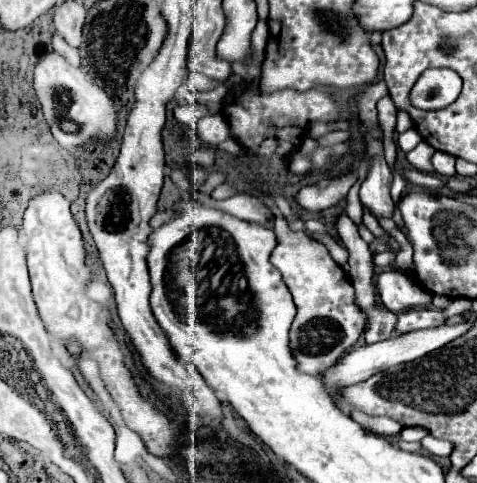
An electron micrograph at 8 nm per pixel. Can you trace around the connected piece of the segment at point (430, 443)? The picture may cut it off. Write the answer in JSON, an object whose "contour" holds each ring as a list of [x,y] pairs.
{"contour":[[[426,435],[422,441],[420,441],[420,445],[430,453],[430,455],[436,455],[436,457],[448,457],[448,453],[450,453],[450,445],[448,445],[448,441],[438,441],[438,439],[434,439],[434,437],[430,437],[430,435]]]}

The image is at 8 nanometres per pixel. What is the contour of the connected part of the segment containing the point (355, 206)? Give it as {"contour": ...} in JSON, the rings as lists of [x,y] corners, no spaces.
{"contour":[[[358,183],[348,191],[346,201],[348,201],[346,213],[348,213],[348,217],[358,225],[358,223],[362,221],[362,203],[360,203],[360,199],[358,199]]]}

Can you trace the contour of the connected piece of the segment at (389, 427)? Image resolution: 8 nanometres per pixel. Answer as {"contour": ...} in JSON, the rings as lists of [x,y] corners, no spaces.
{"contour":[[[354,411],[350,415],[356,423],[360,423],[366,431],[374,433],[374,435],[382,435],[382,437],[390,437],[390,435],[398,435],[402,431],[402,425],[398,425],[396,421],[388,419],[388,417],[370,417],[370,415],[364,415],[364,413],[358,413]]]}

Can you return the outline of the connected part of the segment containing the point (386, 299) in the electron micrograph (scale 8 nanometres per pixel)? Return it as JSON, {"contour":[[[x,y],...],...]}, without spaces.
{"contour":[[[384,271],[376,275],[374,287],[382,299],[382,305],[394,313],[400,313],[416,305],[428,305],[432,299],[430,291],[422,289],[422,285],[418,285],[416,279],[400,271]]]}

